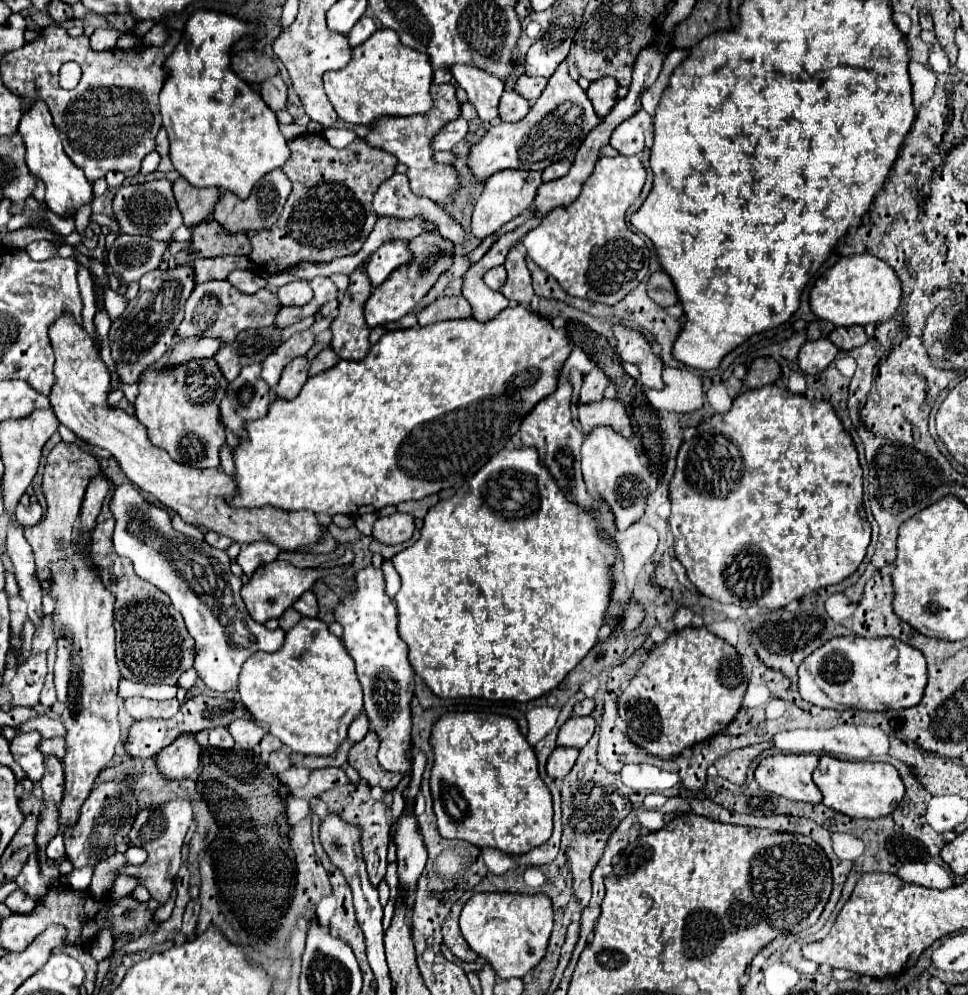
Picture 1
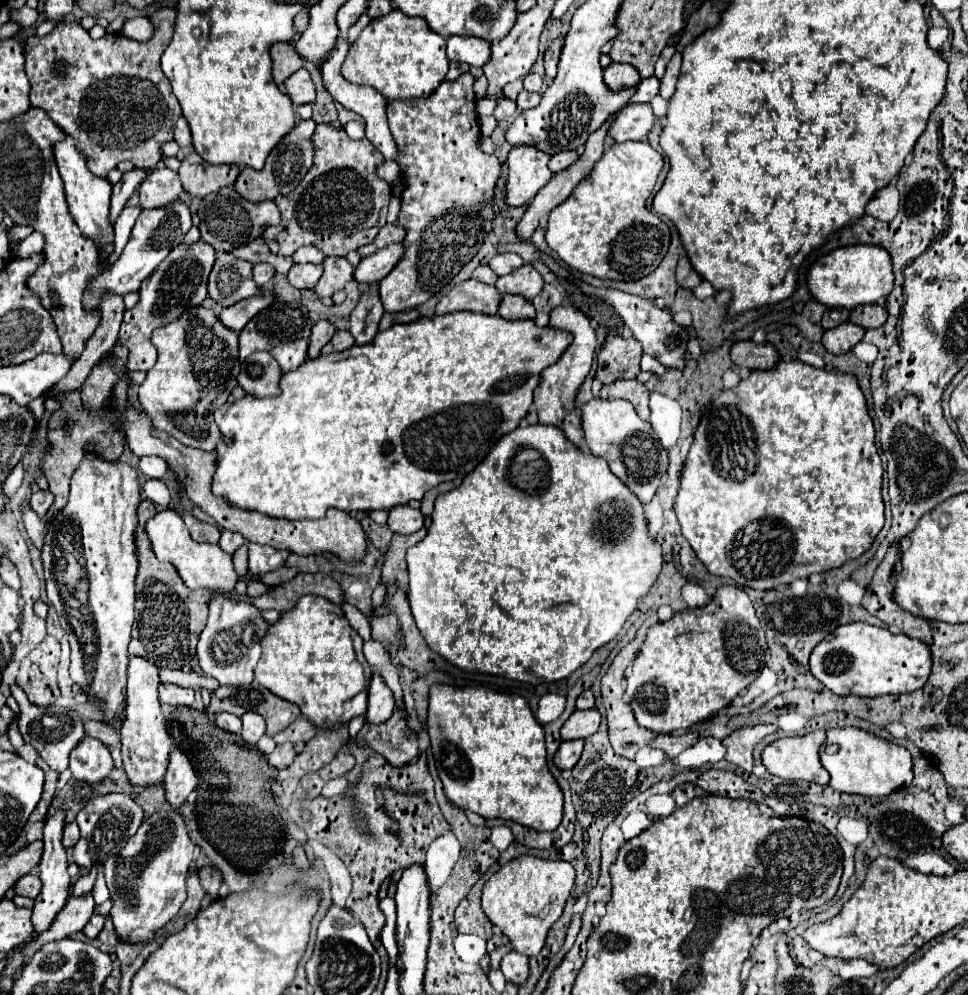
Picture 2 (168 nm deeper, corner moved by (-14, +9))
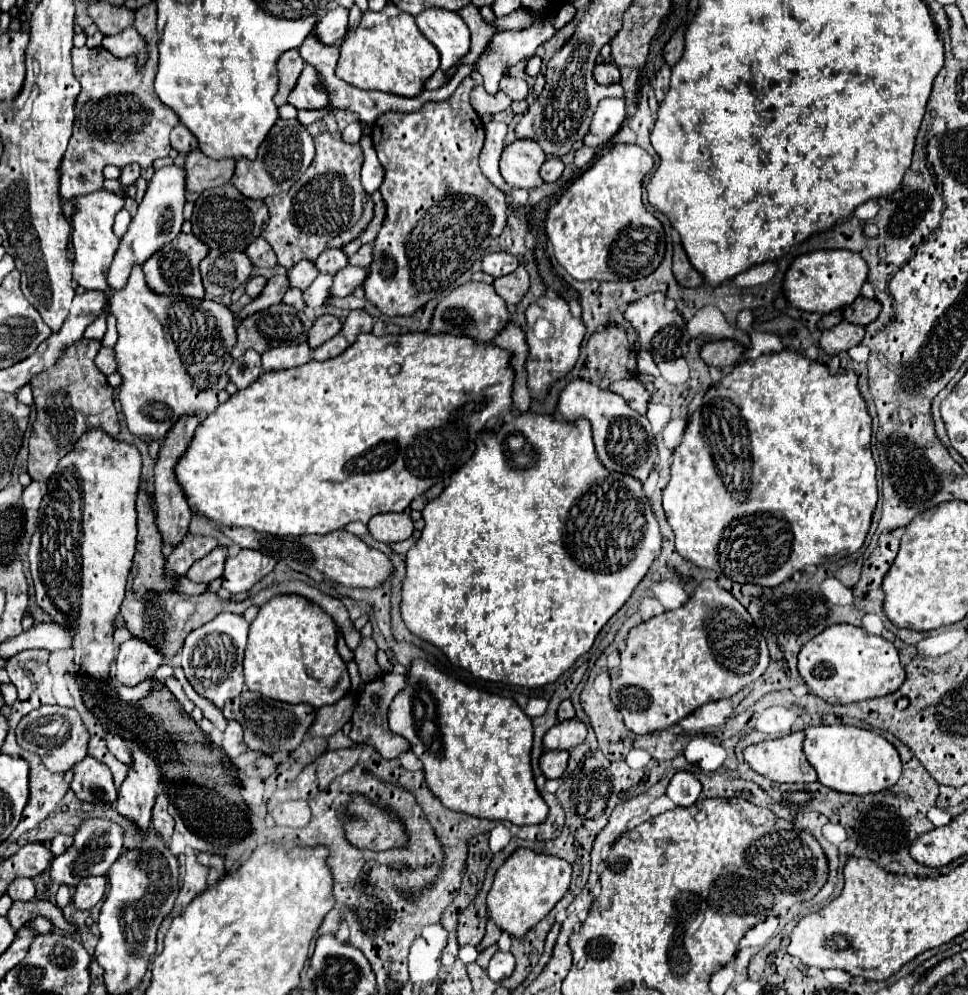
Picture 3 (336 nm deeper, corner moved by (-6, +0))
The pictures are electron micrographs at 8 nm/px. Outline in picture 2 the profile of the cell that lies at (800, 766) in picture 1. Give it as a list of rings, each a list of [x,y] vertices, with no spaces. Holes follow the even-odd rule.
[[[816,730],[806,736],[782,738],[766,746],[762,764],[770,774],[784,780],[806,780],[820,786],[828,784],[828,772],[820,764],[820,748],[826,742],[826,732]]]

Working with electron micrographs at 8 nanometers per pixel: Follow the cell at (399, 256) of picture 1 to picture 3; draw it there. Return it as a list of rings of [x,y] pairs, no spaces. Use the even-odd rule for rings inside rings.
[[[346,265],[338,273],[334,273],[334,281],[332,281],[332,287],[330,287],[330,297],[346,297],[346,295],[354,293],[354,289],[360,287],[364,279],[366,279],[366,271],[362,267]]]

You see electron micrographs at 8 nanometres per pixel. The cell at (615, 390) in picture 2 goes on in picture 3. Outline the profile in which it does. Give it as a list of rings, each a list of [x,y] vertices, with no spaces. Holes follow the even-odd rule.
[[[638,377],[622,379],[622,381],[614,381],[614,383],[610,385],[610,389],[612,389],[614,393],[622,395],[634,411],[638,411],[640,415],[646,413],[650,393],[648,393],[648,389],[638,381]]]

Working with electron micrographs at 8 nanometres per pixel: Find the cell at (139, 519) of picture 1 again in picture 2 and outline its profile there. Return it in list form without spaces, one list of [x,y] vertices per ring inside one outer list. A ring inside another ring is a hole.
[[[158,510],[146,522],[146,534],[156,558],[172,564],[190,590],[206,588],[212,592],[208,624],[198,640],[198,662],[202,672],[216,678],[220,684],[250,684],[252,670],[260,660],[260,642],[268,632],[270,622],[262,618],[262,612],[252,604],[252,600],[232,596],[232,590],[236,590],[236,584],[242,580],[234,568],[232,554],[224,552],[218,544],[194,542],[176,510]]]

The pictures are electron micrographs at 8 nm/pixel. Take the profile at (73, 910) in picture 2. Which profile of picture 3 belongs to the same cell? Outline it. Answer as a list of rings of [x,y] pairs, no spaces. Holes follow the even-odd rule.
[[[84,877],[74,893],[76,909],[92,909],[104,897],[106,877]]]

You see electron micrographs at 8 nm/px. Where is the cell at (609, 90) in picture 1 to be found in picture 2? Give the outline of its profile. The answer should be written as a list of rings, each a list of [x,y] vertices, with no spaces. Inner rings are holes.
[[[610,64],[606,70],[604,70],[604,82],[610,90],[614,92],[620,92],[624,88],[630,88],[630,86],[636,86],[640,82],[640,74],[634,66],[630,64]]]

